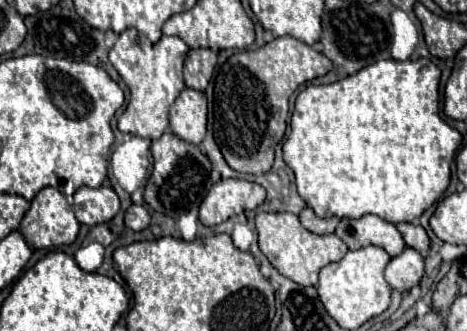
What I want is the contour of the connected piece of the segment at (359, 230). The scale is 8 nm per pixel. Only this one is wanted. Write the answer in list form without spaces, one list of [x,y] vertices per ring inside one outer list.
[[[366,214],[356,220],[342,218],[336,228],[336,236],[342,238],[350,250],[374,244],[384,248],[390,256],[398,256],[406,248],[398,228],[374,214]]]

